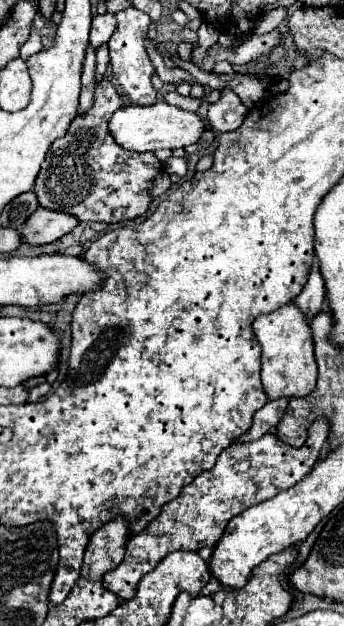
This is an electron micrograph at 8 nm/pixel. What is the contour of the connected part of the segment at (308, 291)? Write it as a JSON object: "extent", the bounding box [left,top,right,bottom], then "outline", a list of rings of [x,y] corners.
{"extent":[295,261,325,319],"outline":[[[313,261],[313,267],[307,275],[307,283],[305,283],[303,291],[295,297],[295,305],[299,305],[299,309],[303,309],[307,319],[313,319],[323,309],[323,305],[325,305],[325,281],[321,277],[317,261]]]}

